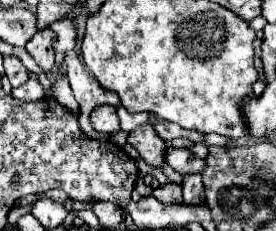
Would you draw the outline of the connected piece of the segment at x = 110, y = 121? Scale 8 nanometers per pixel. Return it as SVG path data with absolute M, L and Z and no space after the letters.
M102 104L102 106L96 106L90 114L90 120L92 120L92 126L96 132L116 132L120 130L120 122L118 122L118 114L116 114L116 108L110 106L110 104Z

